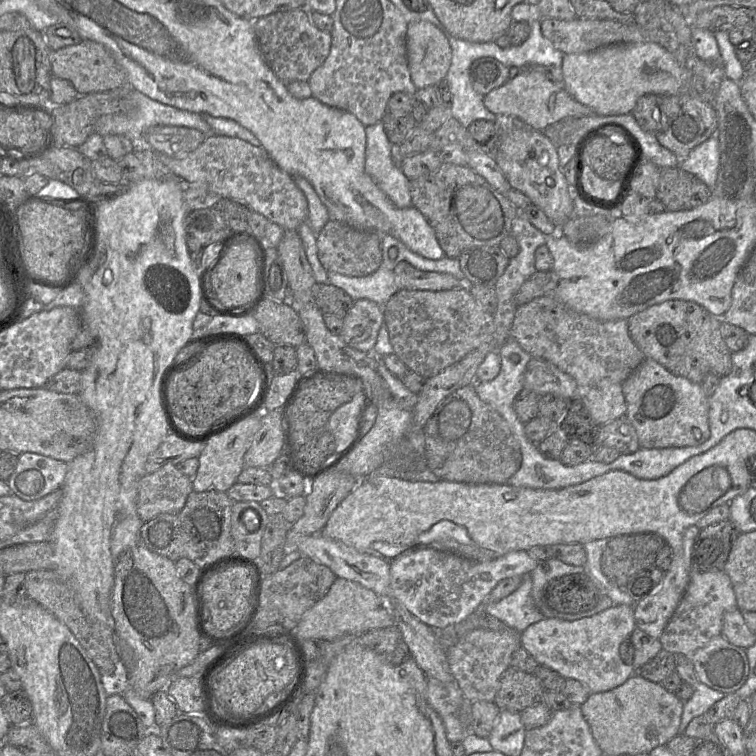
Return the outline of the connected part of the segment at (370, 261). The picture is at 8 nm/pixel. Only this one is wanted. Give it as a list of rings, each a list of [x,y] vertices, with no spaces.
[[[330,220],[319,232],[316,240],[317,255],[327,272],[349,277],[363,277],[374,273],[382,262],[381,236],[375,232],[353,228]]]

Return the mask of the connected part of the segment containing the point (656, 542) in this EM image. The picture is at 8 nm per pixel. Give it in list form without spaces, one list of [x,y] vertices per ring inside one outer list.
[[[654,533],[614,537],[603,551],[601,570],[613,585],[624,589],[633,575],[654,565],[658,551],[665,544]]]

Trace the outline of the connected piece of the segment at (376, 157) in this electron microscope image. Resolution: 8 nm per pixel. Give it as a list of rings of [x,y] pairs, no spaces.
[[[381,122],[365,127],[365,172],[398,208],[412,206],[410,180],[393,160],[394,145]]]

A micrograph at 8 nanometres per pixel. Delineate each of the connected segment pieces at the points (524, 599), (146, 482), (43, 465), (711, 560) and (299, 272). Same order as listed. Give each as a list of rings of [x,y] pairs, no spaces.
[[[530,574],[524,575],[520,586],[513,593],[497,602],[485,604],[483,611],[521,633],[528,626],[544,619],[534,605],[531,589]]]
[[[167,464],[146,474],[138,483],[137,513],[143,522],[162,513],[180,511],[193,491],[192,478]]]
[[[26,452],[18,456],[16,468],[7,484],[13,495],[34,501],[58,490],[63,485],[67,470],[65,462]]]
[[[729,519],[701,529],[692,547],[689,574],[723,570],[740,534]]]
[[[284,230],[283,237],[276,247],[288,280],[289,305],[298,312],[303,305],[312,303],[312,286],[316,283],[311,266],[307,260],[301,238],[296,230]]]

